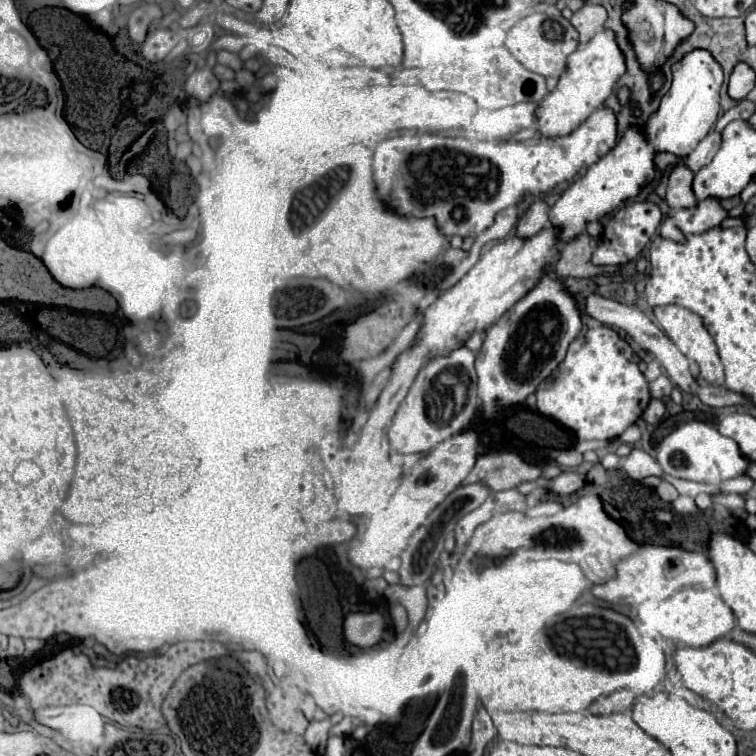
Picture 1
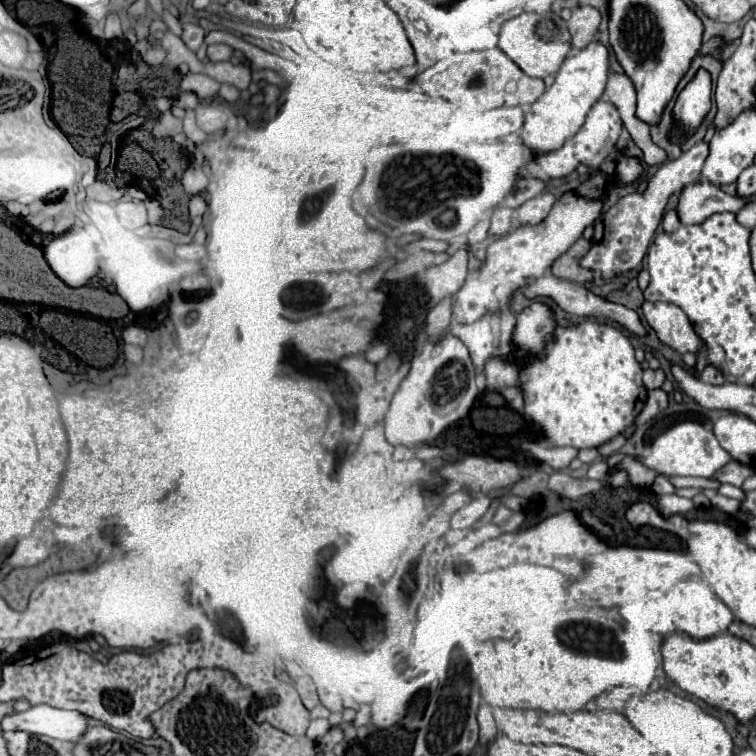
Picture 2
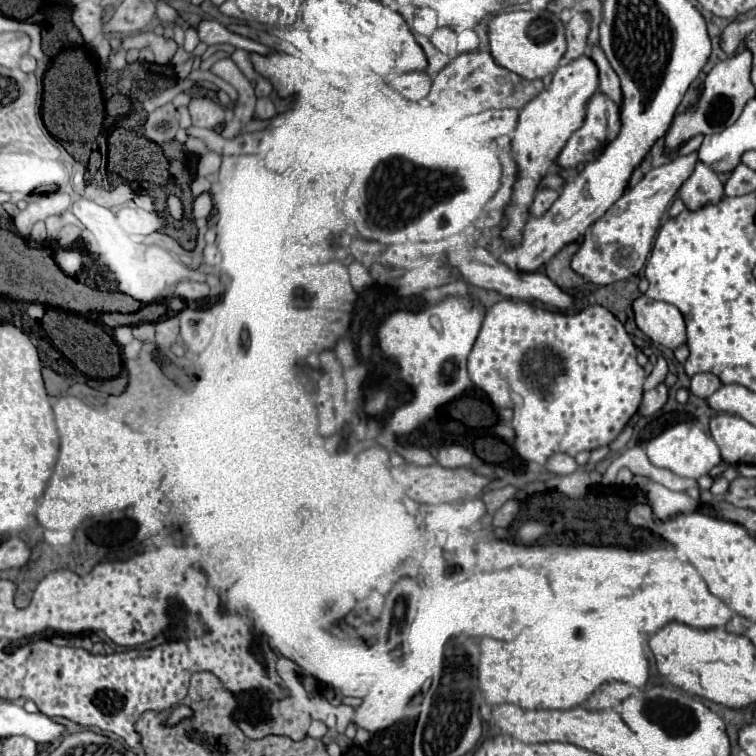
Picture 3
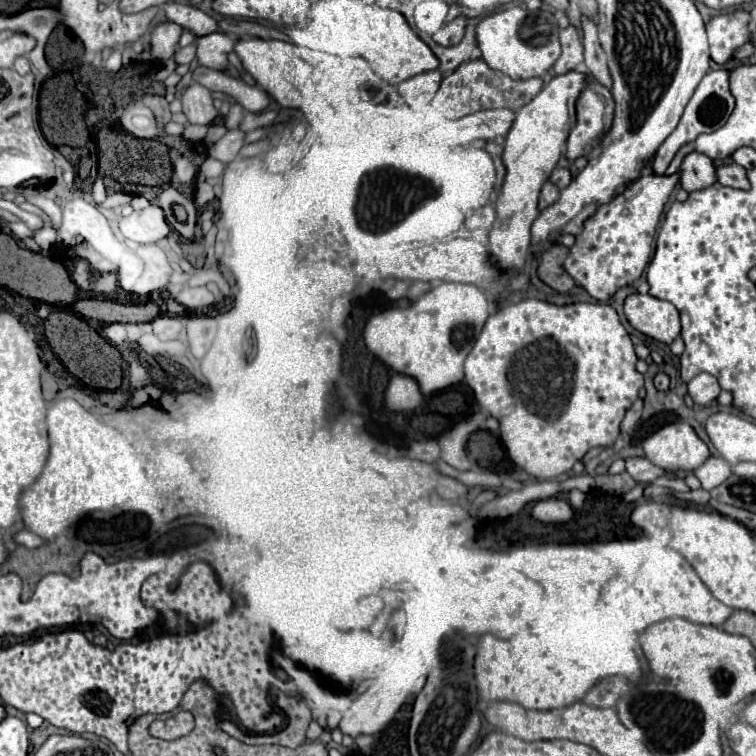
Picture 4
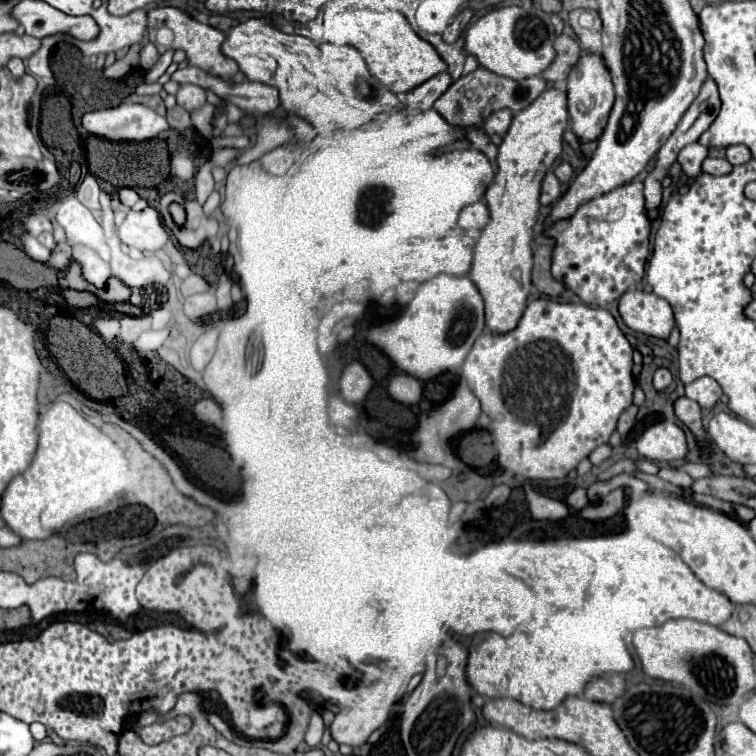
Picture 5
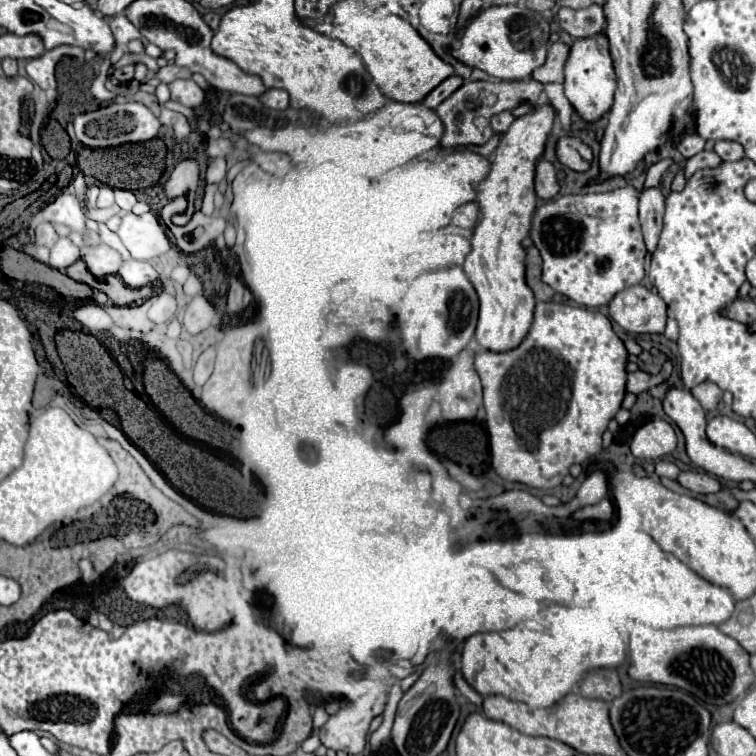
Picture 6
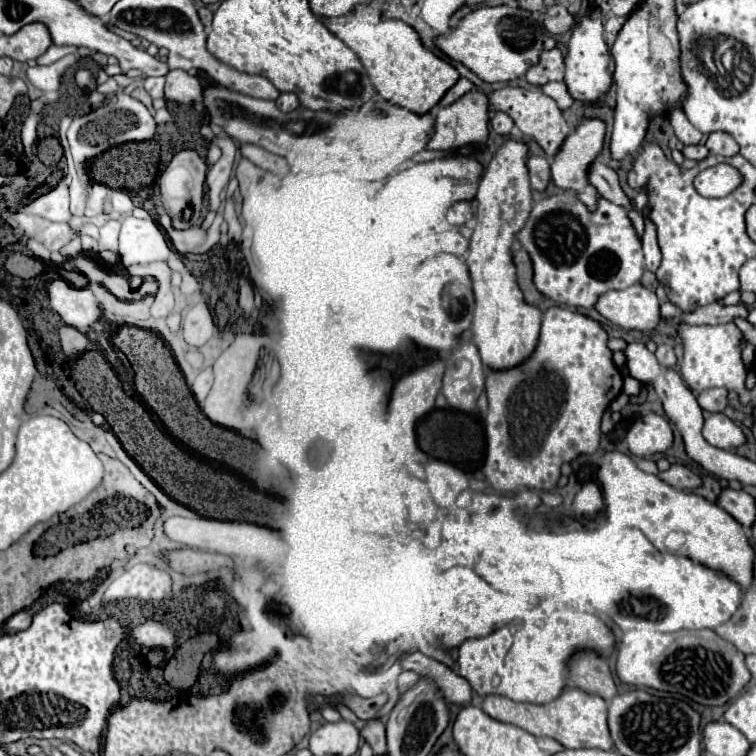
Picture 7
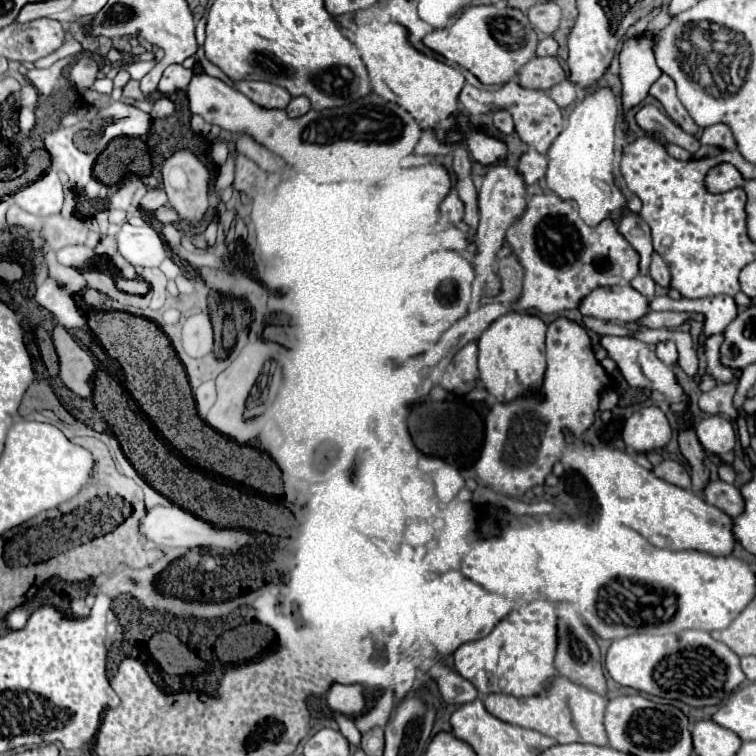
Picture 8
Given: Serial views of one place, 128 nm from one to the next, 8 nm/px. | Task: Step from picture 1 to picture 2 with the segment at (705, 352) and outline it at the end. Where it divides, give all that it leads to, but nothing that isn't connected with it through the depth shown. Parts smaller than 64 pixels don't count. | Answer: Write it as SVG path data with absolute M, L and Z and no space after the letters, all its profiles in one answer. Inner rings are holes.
M644 302L642 310L644 310L644 318L648 326L656 330L658 338L680 355L687 352L697 354L699 350L702 350L704 346L702 338L694 332L692 322L676 304ZM706 366L706 368L702 370L700 378L702 378L704 382L708 382L708 384L724 384L722 372L720 372L718 368L714 368L714 366Z

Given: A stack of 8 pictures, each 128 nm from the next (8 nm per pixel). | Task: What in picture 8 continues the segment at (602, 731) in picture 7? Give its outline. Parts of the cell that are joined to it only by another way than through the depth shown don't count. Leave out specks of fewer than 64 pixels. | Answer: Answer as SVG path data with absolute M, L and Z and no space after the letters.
M556 676L550 682L550 686L544 690L544 694L540 694L540 696L514 698L508 694L488 694L484 700L484 706L492 716L500 718L502 722L536 730L540 734L554 738L558 744L582 742L582 744L606 746L608 744L606 732L604 732L606 702L608 700L602 698L600 694L574 684L572 680L568 680L564 676Z

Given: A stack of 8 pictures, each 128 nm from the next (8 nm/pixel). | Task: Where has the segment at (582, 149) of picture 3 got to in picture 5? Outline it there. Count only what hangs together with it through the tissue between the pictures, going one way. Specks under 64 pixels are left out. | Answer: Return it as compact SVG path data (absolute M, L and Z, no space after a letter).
M582 54L580 62L572 68L566 92L568 92L568 110L570 110L570 120L572 120L570 130L582 142L596 140L604 130L602 118L610 116L610 110L614 104L614 86L602 58L596 58L596 54Z

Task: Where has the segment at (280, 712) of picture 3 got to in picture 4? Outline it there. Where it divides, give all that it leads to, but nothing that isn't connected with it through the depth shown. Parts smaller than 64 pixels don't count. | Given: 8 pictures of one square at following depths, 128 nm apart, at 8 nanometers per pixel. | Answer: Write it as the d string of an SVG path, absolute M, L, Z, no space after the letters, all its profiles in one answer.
M278 694L276 704L286 714L286 726L276 734L250 734L234 722L222 722L220 728L244 744L280 744L288 748L298 748L306 742L306 728L312 722L310 708L304 700L286 694Z

